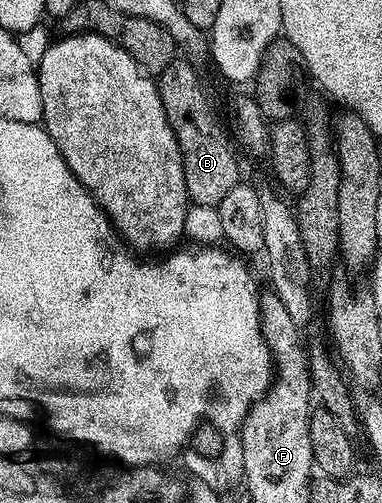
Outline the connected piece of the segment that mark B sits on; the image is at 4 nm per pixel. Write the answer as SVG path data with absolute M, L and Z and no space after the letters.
M176 59L159 72L157 84L169 127L173 127L173 135L183 156L187 196L196 205L218 207L226 193L240 184L239 161L227 142L222 123L207 102L207 93L199 82L199 73L189 62Z

